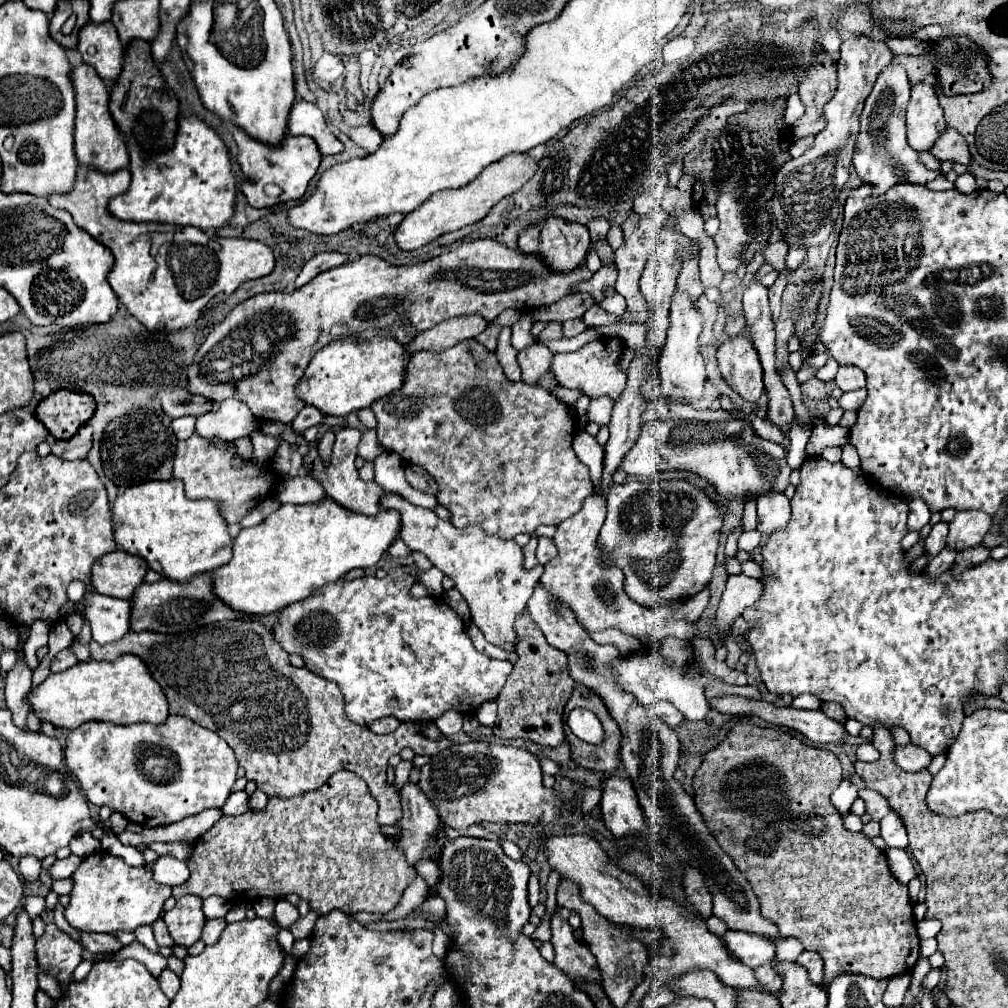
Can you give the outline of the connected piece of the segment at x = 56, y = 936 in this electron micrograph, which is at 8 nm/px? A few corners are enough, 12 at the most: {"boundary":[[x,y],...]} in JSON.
{"boundary":[[48,924],[36,958],[60,984],[74,980],[82,946]]}

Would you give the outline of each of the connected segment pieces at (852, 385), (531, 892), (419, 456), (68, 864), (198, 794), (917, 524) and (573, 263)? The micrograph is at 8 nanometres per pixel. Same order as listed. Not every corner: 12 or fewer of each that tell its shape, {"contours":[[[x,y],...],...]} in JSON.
{"contours":[[[840,366],[834,382],[840,390],[864,388],[860,368]],[[532,874],[528,882],[528,904],[538,904],[540,892],[538,876]],[[476,340],[370,408],[458,528],[504,540],[594,494],[574,416]],[[70,854],[48,868],[52,880],[70,878],[82,858]],[[188,716],[86,722],[66,766],[144,828],[220,808],[234,750]],[[910,500],[908,530],[922,530],[930,522],[924,500]],[[548,218],[520,234],[520,252],[570,272],[592,250],[588,228]]]}

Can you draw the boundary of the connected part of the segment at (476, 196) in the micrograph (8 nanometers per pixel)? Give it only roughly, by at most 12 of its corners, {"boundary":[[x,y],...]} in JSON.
{"boundary":[[526,152],[436,192],[394,230],[412,252],[480,222],[534,176]]}

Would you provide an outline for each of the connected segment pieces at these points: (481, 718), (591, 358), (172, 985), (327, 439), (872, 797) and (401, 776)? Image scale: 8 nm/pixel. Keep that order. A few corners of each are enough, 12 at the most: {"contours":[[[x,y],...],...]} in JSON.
{"contours":[[[486,702],[476,716],[482,726],[496,722],[496,702]],[[602,336],[566,354],[554,354],[560,386],[588,398],[626,386],[618,368],[624,342]],[[172,970],[158,978],[162,992],[172,1000],[180,988],[180,978]],[[326,432],[318,442],[322,460],[330,458],[334,432]],[[862,788],[858,796],[866,802],[866,813],[880,821],[890,812],[884,796]],[[404,760],[396,766],[396,790],[408,782],[412,762]]]}

